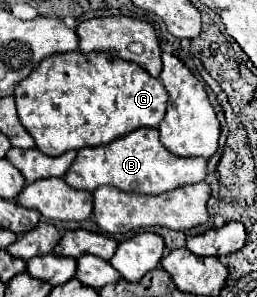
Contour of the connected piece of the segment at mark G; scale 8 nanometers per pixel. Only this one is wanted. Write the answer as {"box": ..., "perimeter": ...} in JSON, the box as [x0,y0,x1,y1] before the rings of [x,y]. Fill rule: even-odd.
{"box":[17,53,167,155],"perimeter":[[[107,53],[51,55],[17,85],[17,113],[23,127],[45,155],[111,143],[139,127],[159,127],[165,117],[167,91],[159,79],[131,61]]]}

